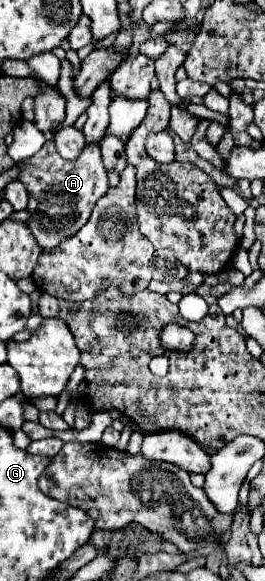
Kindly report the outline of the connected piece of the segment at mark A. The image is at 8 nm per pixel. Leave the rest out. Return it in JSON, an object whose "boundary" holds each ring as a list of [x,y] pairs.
{"boundary":[[[46,141],[36,155],[20,161],[20,167],[22,171],[18,179],[28,191],[26,225],[30,227],[38,245],[50,253],[88,223],[92,207],[110,189],[98,145],[85,145],[78,159],[66,161],[60,157],[60,153],[56,153],[54,143]]]}

